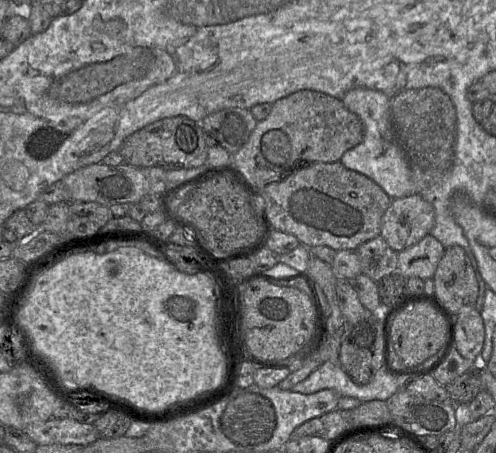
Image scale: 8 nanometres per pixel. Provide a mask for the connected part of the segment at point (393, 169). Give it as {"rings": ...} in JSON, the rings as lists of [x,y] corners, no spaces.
{"rings":[[[358,87],[349,90],[341,100],[364,124],[362,142],[342,155],[342,165],[372,179],[391,199],[421,194],[413,182],[413,167],[392,132],[391,98],[381,91]]]}

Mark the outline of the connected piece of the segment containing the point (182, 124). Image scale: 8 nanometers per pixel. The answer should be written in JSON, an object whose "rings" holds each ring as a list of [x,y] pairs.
{"rings":[[[174,116],[157,120],[127,136],[121,143],[118,152],[124,162],[135,167],[161,167],[166,170],[191,169],[207,163],[208,134],[202,129],[201,122],[186,116]]]}

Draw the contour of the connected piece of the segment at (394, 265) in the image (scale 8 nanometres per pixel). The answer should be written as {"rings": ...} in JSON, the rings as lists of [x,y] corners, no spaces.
{"rings":[[[381,236],[361,244],[354,251],[360,261],[361,273],[375,282],[398,269],[399,252],[393,250]]]}

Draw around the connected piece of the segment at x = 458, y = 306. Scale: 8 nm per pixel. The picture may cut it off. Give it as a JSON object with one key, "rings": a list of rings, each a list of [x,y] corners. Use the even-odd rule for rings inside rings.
{"rings":[[[460,246],[445,249],[433,276],[434,294],[457,315],[463,308],[475,306],[479,285],[470,259]]]}

